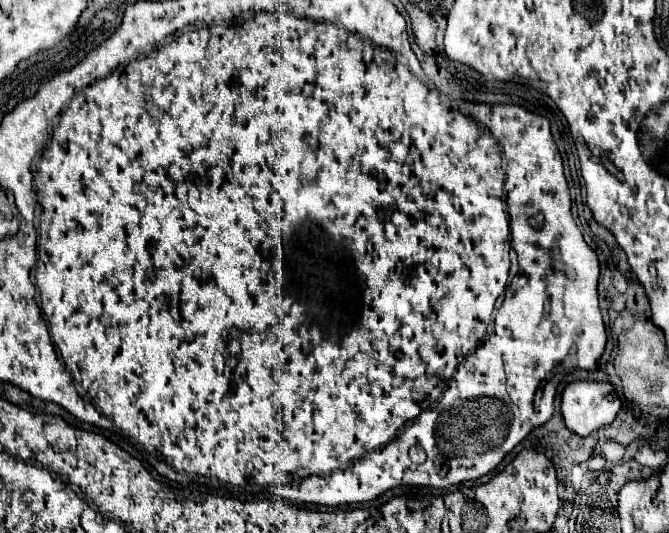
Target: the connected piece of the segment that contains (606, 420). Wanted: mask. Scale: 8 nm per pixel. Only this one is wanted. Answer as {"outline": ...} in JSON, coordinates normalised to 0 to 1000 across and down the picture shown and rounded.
{"outline":[[[859,713],[839,739],[839,777],[848,803],[865,818],[907,799],[928,769],[928,747],[910,717]]]}

